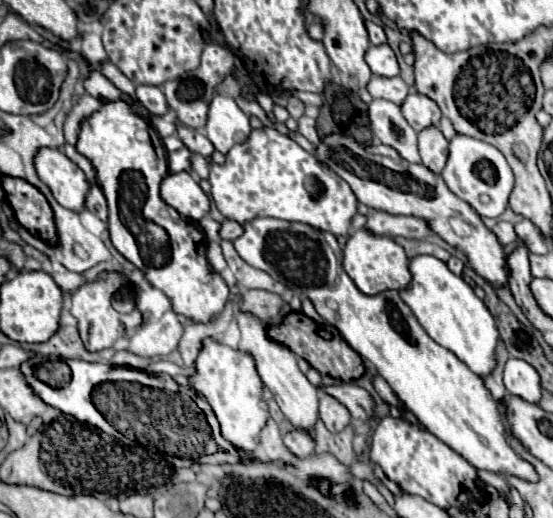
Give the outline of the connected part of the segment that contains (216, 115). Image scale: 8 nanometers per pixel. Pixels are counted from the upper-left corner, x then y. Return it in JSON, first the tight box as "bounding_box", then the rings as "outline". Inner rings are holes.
{"bounding_box":[204,92,252,154],"outline":[[[216,92],[210,102],[208,120],[204,126],[204,132],[208,140],[214,144],[214,148],[226,154],[230,146],[244,142],[250,130],[252,128],[250,128],[248,116],[238,108],[234,98]]]}

